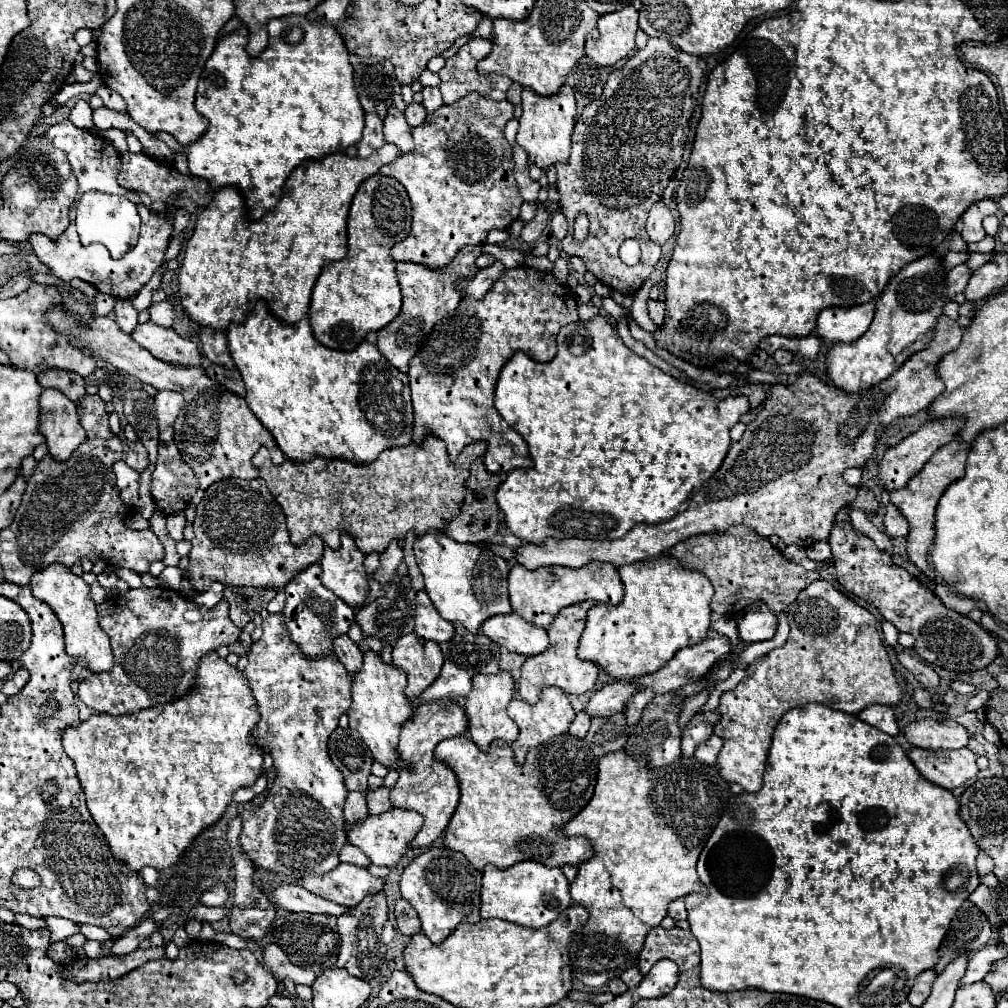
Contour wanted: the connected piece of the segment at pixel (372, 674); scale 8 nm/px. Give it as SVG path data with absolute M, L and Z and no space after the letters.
M368 651L364 653L362 669L356 673L352 681L352 707L348 709L350 729L356 729L362 735L364 743L370 747L374 755L374 761L378 761L386 769L396 771L408 767L408 763L404 763L398 757L398 735L400 727L414 715L414 709L404 695L404 687L406 675L398 667L386 665L382 657L376 655L374 651Z

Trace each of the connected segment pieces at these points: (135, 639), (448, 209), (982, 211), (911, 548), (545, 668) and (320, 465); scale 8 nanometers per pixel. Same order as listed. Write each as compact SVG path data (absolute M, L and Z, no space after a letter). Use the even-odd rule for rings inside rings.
M146 587L130 589L120 599L110 599L97 605L97 612L99 625L110 637L112 653L116 653L116 677L120 679L116 681L120 685L118 689L132 689L132 691L88 691L88 685L80 685L78 695L80 701L84 701L90 709L108 715L126 715L146 707L164 705L172 703L174 699L180 699L196 685L200 659L222 645L236 643L240 637L240 629L234 627L234 623L228 617L226 601L220 601L216 607L208 609L196 605L194 601L188 601L186 597L170 589L146 589Z
M478 93L466 95L454 105L442 105L438 111L428 115L428 123L412 129L414 151L400 155L396 161L380 169L382 175L398 179L412 201L412 231L392 247L390 257L394 261L412 261L430 269L442 269L462 247L484 245L490 229L506 231L512 225L522 205L514 179L512 149L504 139L504 125L512 119L512 113L512 103L490 101Z
M978 201L974 205L970 205L966 209L966 213L962 215L962 237L966 243L972 243L972 241L980 241L986 237L984 229L982 229L982 219L986 215L994 215L998 213L998 203L996 201Z
M954 441L948 443L944 447L940 447L930 459L928 463L922 467L922 471L918 471L918 475L914 475L906 487L898 489L898 491L890 491L890 501L904 513L904 517L910 521L910 533L908 533L908 557L910 561L922 571L928 573L930 567L926 563L926 551L930 547L930 543L934 541L934 513L936 513L936 505L942 497L942 493L946 491L946 487L958 479L962 479L964 475L964 463L966 463L966 455L968 455L970 445L964 441Z
M582 601L582 603L576 603L576 605L564 607L558 613L558 617L552 621L552 625L546 629L548 637L550 637L548 649L540 655L528 657L522 665L522 677L518 681L518 691L520 691L520 697L526 703L534 705L538 701L538 695L540 695L542 687L554 685L554 687L560 687L568 695L578 695L578 693L590 691L596 685L596 679L598 679L598 673L600 673L598 667L594 667L592 663L580 661L578 655L576 655L578 641L580 641L580 635L584 631L584 623L586 623L586 613L594 605L596 605L594 601Z
M426 437L420 445L388 449L372 465L364 467L322 457L308 463L284 461L280 467L274 467L266 447L254 455L252 465L282 507L294 545L320 535L326 547L336 549L340 533L346 531L354 537L358 549L368 555L384 553L394 539L404 547L408 531L414 531L414 535L432 529L446 531L448 519L456 517L464 503L464 483L470 475L470 465L484 453L486 443L476 441L464 447L456 461L450 461L444 443L436 437Z

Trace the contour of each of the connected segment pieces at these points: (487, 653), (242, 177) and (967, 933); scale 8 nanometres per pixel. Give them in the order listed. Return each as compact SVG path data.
M456 623L456 635L452 641L440 645L444 659L462 667L470 675L498 673L500 671L500 647L484 635L474 635Z
M290 15L290 17L280 17L280 19L274 19L268 23L268 47L262 51L262 55L258 57L250 57L246 53L246 29L240 27L236 31L232 31L230 35L226 35L214 49L214 53L210 55L208 63L204 65L204 71L202 71L202 77L198 81L198 91L196 91L196 111L200 115L204 115L210 125L208 125L208 131L188 147L188 167L190 167L190 173L200 177L200 179L206 179L210 183L210 189L218 191L222 187L236 187L242 197L246 199L246 211L250 215L250 219L260 219L268 209L272 209L276 203L278 203L278 191L282 189L286 177L304 161L308 159L322 159L324 155L330 155L330 153L340 153L344 151L346 147L358 143L362 139L362 129L364 129L364 109L358 101L358 93L354 89L354 69L348 61L348 51L346 51L346 45L344 45L344 39L338 35L338 31L326 23L324 19L316 17L316 19L308 19L306 15Z
M964 901L958 909L956 917L952 919L950 931L940 945L940 961L934 967L936 973L942 973L944 967L954 961L958 955L972 955L974 951L982 949L990 939L992 927L986 915L970 901Z

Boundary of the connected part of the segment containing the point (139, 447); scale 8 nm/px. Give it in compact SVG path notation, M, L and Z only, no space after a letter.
M134 441L134 443L128 445L128 453L126 453L124 461L126 461L128 467L132 467L138 473L144 473L146 467L150 465L148 453L146 453L146 449L144 449L144 445L140 441Z

